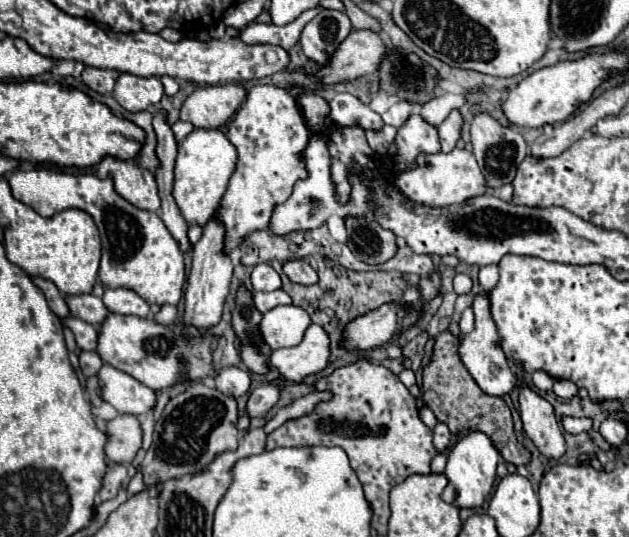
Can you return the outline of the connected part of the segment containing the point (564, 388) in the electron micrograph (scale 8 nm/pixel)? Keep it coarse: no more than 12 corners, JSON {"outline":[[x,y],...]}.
{"outline":[[555,381],[555,395],[571,399],[577,387],[571,381]]}

